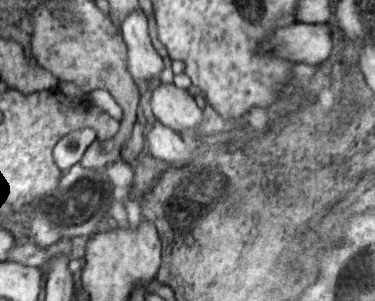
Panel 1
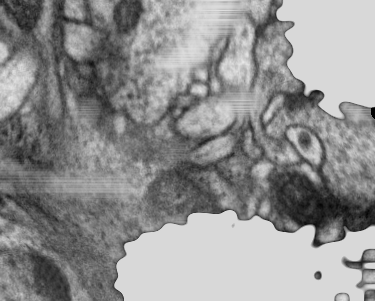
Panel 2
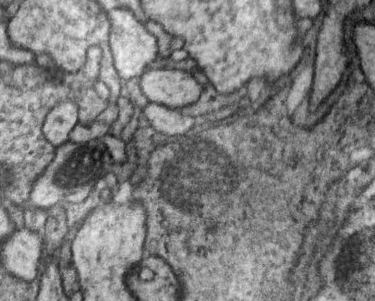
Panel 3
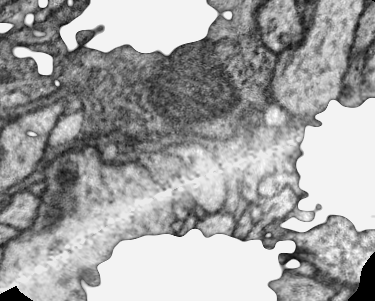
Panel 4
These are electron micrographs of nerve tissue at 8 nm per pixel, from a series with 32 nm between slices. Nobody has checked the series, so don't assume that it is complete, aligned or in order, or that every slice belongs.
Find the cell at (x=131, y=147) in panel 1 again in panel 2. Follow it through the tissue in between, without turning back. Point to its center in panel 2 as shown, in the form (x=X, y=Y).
(x=252, y=151)

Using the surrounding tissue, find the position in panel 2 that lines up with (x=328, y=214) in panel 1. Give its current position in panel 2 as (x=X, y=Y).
(x=55, y=219)

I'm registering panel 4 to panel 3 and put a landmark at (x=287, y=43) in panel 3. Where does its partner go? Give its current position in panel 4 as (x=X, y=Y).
(x=65, y=182)

